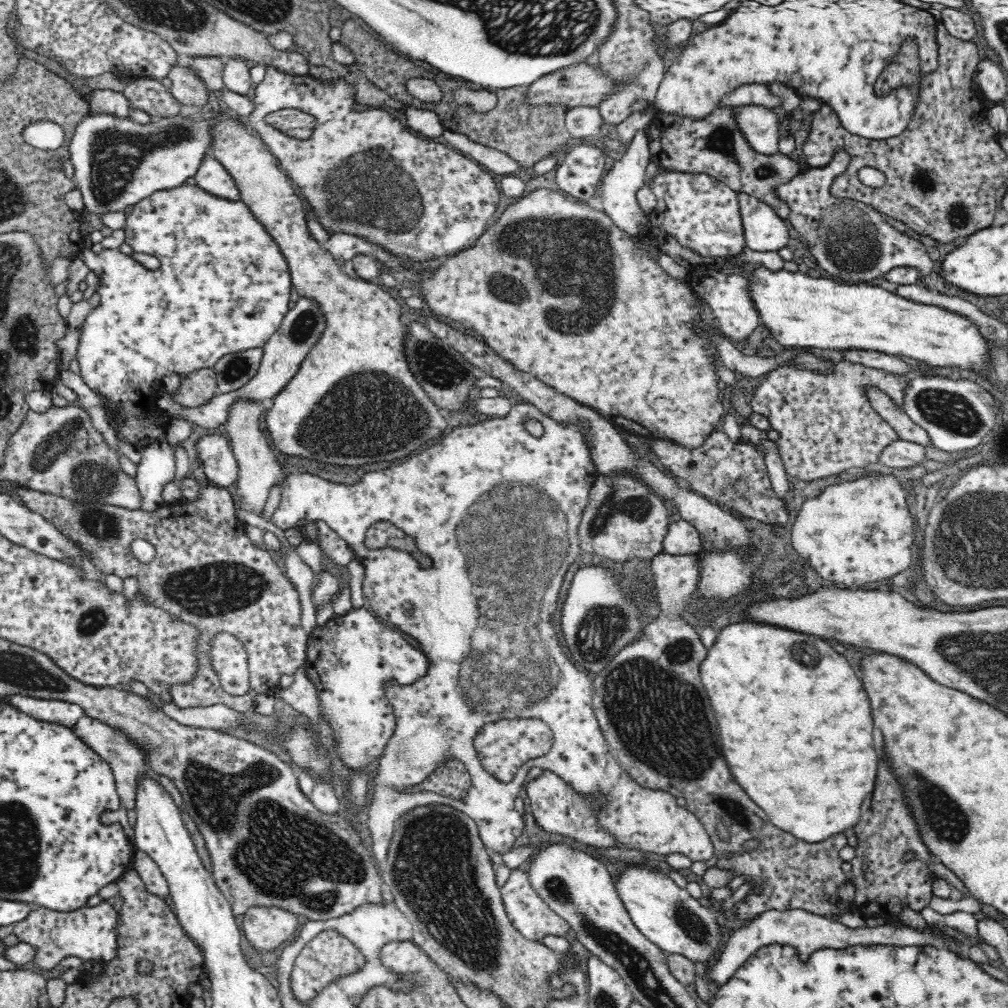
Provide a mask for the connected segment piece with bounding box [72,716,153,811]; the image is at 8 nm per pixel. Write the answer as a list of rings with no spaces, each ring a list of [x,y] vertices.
[[[84,716],[72,728],[89,748],[92,748],[110,764],[120,800],[128,811],[134,811],[141,781],[144,781],[147,776],[153,776],[149,752],[120,728],[115,728],[112,724],[105,724],[104,721],[97,720],[96,718]]]

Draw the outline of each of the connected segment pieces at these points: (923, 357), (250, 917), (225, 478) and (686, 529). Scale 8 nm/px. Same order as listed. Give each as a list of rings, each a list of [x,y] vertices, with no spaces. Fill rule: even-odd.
[[[760,268],[748,279],[761,322],[770,328],[774,338],[786,347],[806,349],[810,346],[832,350],[873,350],[894,356],[910,356],[920,361],[929,371],[966,370],[980,376],[988,384],[999,387],[996,366],[992,361],[992,348],[988,338],[980,332],[976,322],[932,304],[907,300],[886,288],[860,283],[846,285],[836,280],[811,278],[803,273],[770,272]]]
[[[254,907],[243,915],[241,932],[256,952],[276,952],[298,928],[298,917],[279,908]]]
[[[202,434],[195,443],[195,450],[210,482],[225,489],[236,484],[239,466],[228,438],[219,434]]]
[[[681,519],[669,524],[664,538],[664,552],[675,555],[696,554],[700,546],[700,533],[692,523]]]

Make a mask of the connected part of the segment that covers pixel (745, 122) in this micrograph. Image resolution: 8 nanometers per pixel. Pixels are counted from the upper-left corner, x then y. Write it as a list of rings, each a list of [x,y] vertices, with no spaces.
[[[751,104],[731,108],[731,116],[748,146],[758,154],[774,156],[778,152],[777,120],[780,111]]]

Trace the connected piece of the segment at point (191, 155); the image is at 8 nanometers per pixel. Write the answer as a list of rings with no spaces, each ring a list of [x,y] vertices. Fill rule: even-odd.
[[[90,109],[77,124],[70,149],[71,163],[74,165],[74,181],[82,195],[85,207],[98,215],[109,210],[122,211],[128,205],[156,191],[170,190],[192,182],[202,164],[211,154],[214,131],[213,120],[198,120],[191,115],[151,116],[151,121],[142,124],[130,117],[112,115]]]

